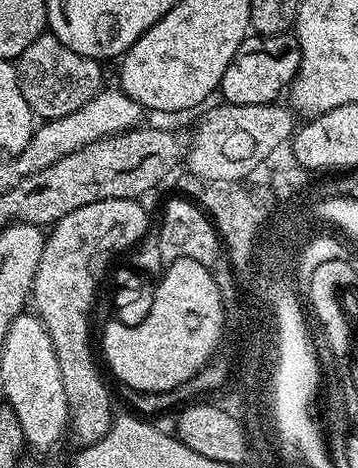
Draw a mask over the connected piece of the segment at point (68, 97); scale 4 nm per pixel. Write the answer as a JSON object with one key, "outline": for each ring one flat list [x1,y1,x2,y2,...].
{"outline":[[47,31,28,47,16,59,18,67,18,78,20,79,20,91,24,95,24,103,33,111,35,118,55,121,64,115,72,115,88,99,92,99,103,88,102,68,99,62,93,57,76,55,60,39,56,39,54,34]]}

